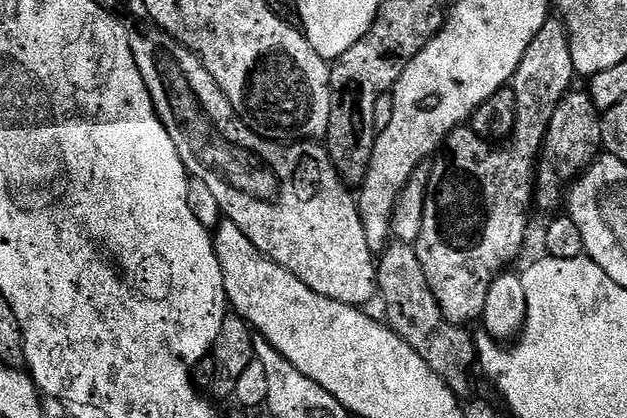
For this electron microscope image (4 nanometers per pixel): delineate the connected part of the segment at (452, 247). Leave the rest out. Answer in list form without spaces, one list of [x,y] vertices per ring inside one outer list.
[[[555,16],[548,17],[547,22],[541,28],[541,32],[537,32],[537,36],[533,36],[533,44],[529,44],[529,48],[525,48],[523,63],[517,68],[513,79],[518,118],[516,120],[515,130],[512,131],[510,137],[502,144],[497,144],[501,146],[494,146],[496,144],[494,141],[483,138],[471,129],[470,125],[464,124],[447,137],[441,149],[438,151],[437,157],[434,159],[434,162],[436,161],[435,167],[430,167],[429,177],[427,179],[427,199],[423,205],[421,232],[419,233],[419,239],[417,239],[413,245],[417,256],[421,260],[421,266],[425,268],[425,276],[426,279],[429,280],[429,286],[433,288],[433,294],[437,296],[437,304],[441,304],[443,317],[448,318],[451,322],[471,324],[474,318],[475,321],[482,319],[483,309],[485,308],[485,296],[489,296],[489,288],[493,284],[493,280],[504,273],[504,271],[510,267],[507,265],[522,252],[523,241],[527,238],[527,217],[531,214],[531,208],[533,210],[533,191],[537,186],[537,159],[540,157],[544,142],[547,141],[549,120],[553,120],[553,112],[557,112],[557,104],[561,104],[561,100],[572,89],[573,83],[571,83],[571,78],[574,79],[575,77],[573,56],[569,48],[569,40],[567,39],[566,21],[560,20]]]

